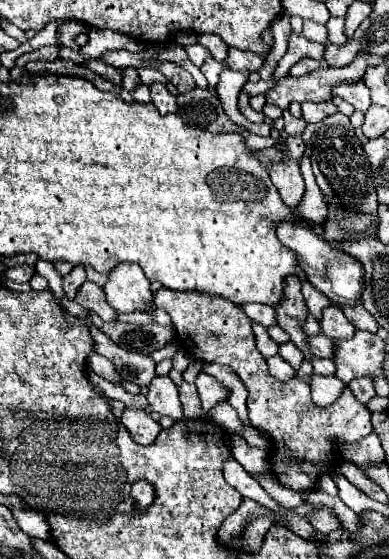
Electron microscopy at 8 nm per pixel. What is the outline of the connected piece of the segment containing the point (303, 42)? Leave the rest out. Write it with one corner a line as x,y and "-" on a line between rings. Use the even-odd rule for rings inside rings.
290,32
290,36
288,36
288,50
286,50
284,58
280,60
280,64
278,64
278,68
276,68
276,72
274,72
272,78
276,78
276,80
284,78
284,76
288,74
288,70
290,70
298,60
302,60
302,58
306,58
306,56
316,58
316,60
322,60
323,53
324,46
322,46
322,44
312,42
312,40
304,38
302,34

